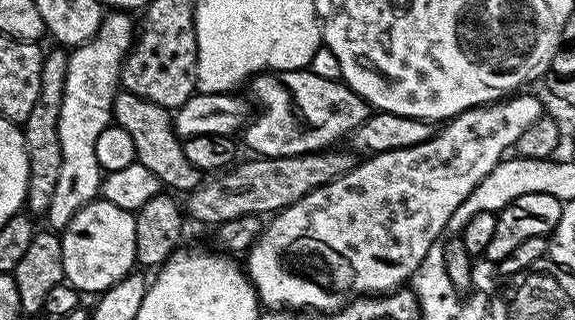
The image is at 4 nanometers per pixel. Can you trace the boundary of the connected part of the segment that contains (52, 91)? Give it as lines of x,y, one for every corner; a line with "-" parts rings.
64,49
48,51
42,61
42,85
38,89
38,101
30,109
30,117
22,124
24,148
28,158
28,192
24,198
27,210
33,216
47,216
54,188
62,173
62,145
58,145
58,113
62,113
62,93
66,89
66,65
69,52

